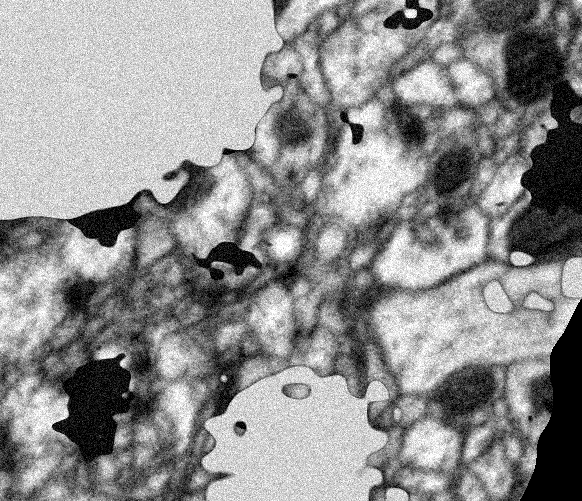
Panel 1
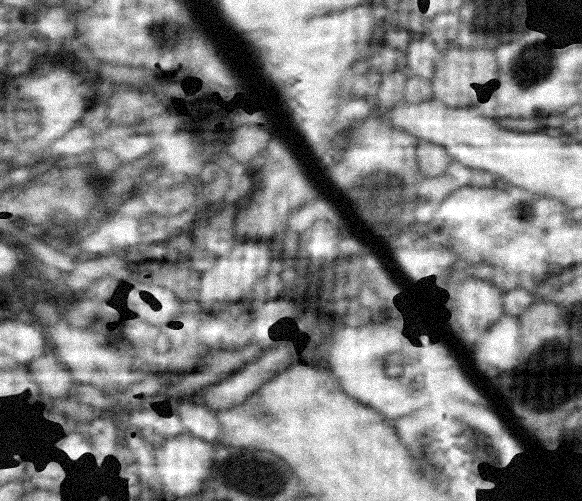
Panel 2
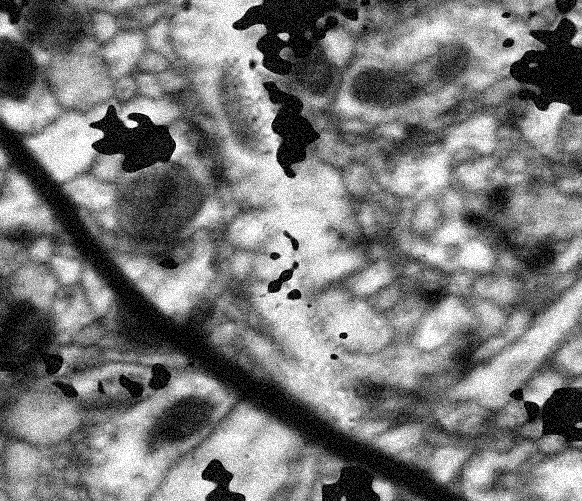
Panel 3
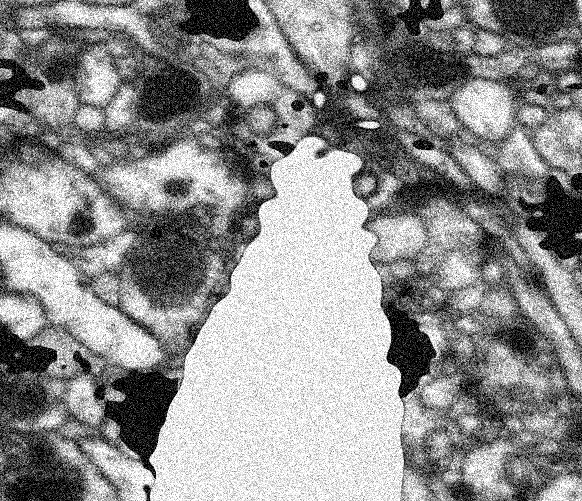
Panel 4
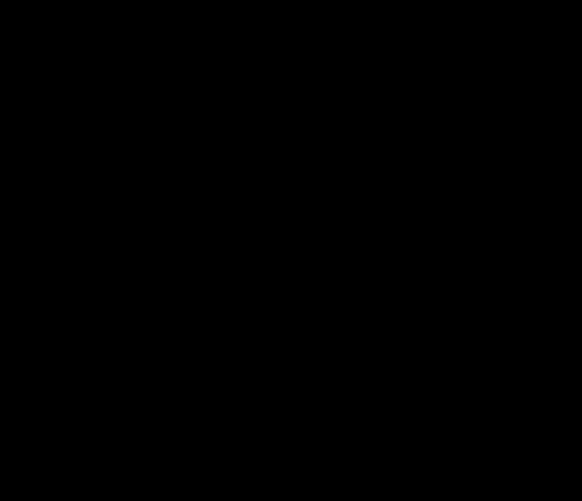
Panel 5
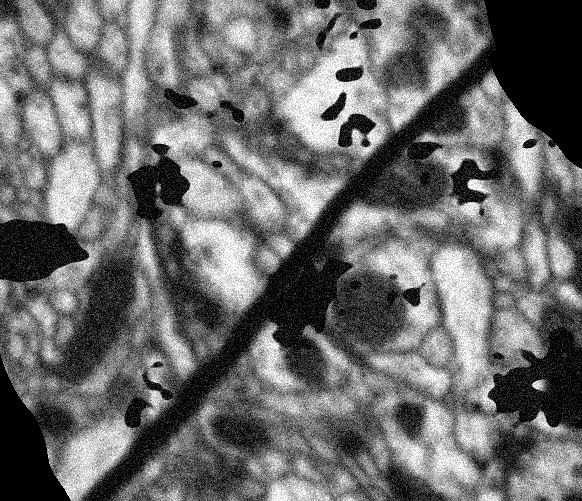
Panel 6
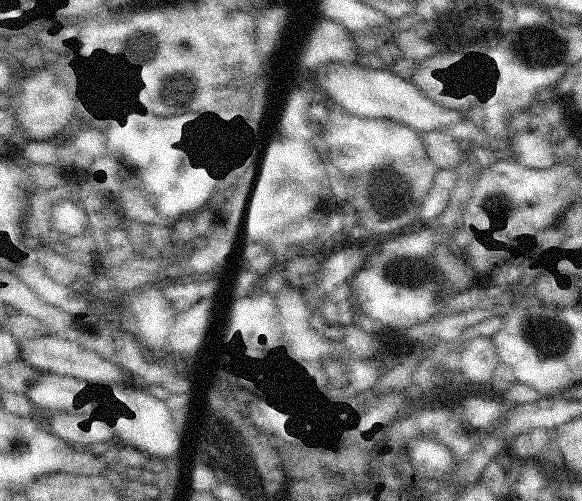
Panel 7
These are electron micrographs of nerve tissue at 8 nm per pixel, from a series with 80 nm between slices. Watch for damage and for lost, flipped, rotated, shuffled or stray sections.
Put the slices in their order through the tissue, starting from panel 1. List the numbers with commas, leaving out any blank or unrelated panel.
1, 2, 3, 4, 6, 7

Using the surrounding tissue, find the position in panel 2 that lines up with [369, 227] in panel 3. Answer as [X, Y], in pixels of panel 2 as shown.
[230, 195]

